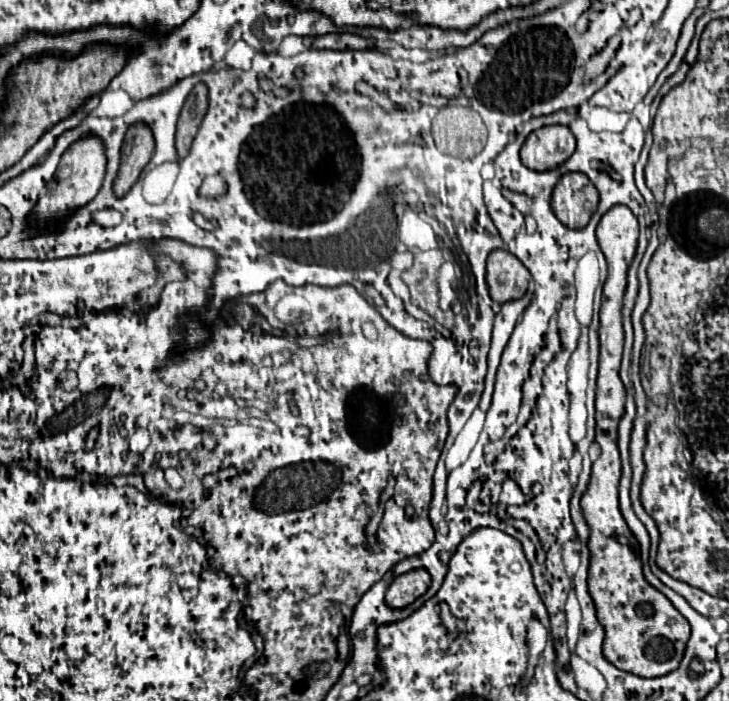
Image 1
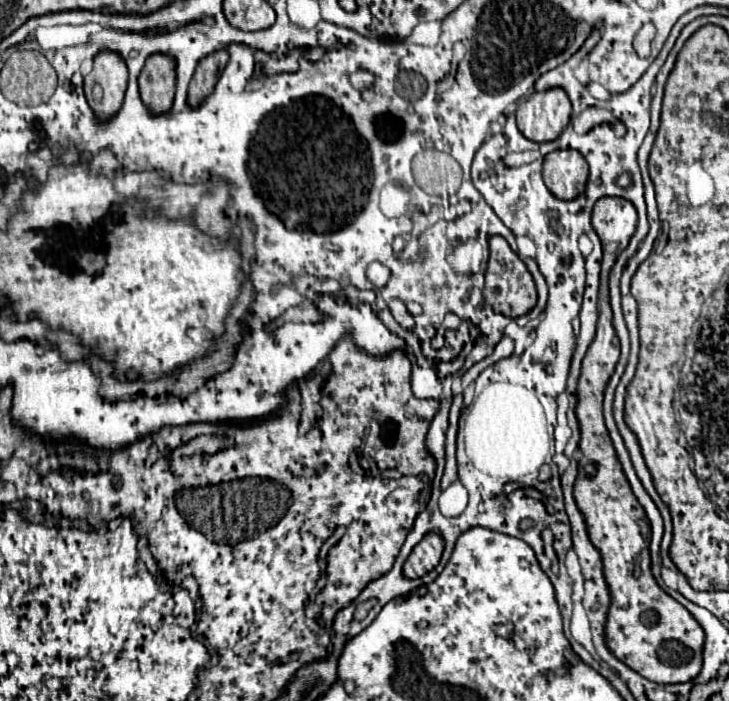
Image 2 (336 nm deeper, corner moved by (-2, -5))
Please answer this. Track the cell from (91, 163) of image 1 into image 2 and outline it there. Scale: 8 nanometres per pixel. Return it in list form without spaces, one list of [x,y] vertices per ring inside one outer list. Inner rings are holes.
[[[101,50],[95,56],[93,70],[85,76],[85,96],[99,118],[109,118],[119,112],[127,76],[127,64],[117,52]]]

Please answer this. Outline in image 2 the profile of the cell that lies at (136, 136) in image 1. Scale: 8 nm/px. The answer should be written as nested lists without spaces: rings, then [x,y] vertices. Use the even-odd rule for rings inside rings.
[[[151,54],[139,76],[139,92],[153,112],[167,112],[175,96],[175,60],[167,54]]]

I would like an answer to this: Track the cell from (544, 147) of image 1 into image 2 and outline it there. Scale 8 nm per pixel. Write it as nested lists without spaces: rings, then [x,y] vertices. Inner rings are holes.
[[[563,88],[529,92],[517,104],[517,126],[533,142],[555,140],[569,124],[571,102]]]

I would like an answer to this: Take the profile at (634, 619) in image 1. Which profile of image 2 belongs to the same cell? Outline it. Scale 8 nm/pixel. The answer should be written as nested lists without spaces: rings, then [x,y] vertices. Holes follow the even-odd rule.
[[[599,198],[593,206],[595,232],[603,242],[603,260],[601,260],[601,284],[599,284],[599,320],[597,336],[589,346],[581,378],[577,386],[577,420],[581,426],[579,448],[583,458],[579,462],[579,474],[575,480],[573,496],[579,510],[585,516],[587,532],[591,542],[597,546],[605,566],[605,578],[611,592],[611,608],[605,626],[605,640],[609,650],[629,668],[639,672],[643,678],[657,684],[679,684],[697,678],[703,666],[703,640],[705,632],[701,624],[689,614],[685,606],[673,600],[651,574],[649,558],[649,540],[641,536],[641,526],[637,518],[647,518],[645,510],[637,502],[629,480],[621,468],[621,462],[615,454],[613,442],[603,422],[603,390],[611,378],[615,364],[619,360],[619,338],[611,324],[611,306],[609,306],[609,288],[607,278],[609,270],[615,264],[617,254],[627,248],[635,228],[637,228],[637,210],[625,198]]]

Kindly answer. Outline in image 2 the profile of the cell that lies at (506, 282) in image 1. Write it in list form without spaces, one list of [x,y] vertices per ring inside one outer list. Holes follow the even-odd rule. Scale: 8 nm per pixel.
[[[491,236],[489,246],[491,246],[491,268],[487,264],[483,298],[495,312],[501,312],[507,318],[517,318],[527,314],[537,304],[537,288],[535,288],[533,276],[529,274],[523,260],[511,250],[511,246],[503,236]]]

